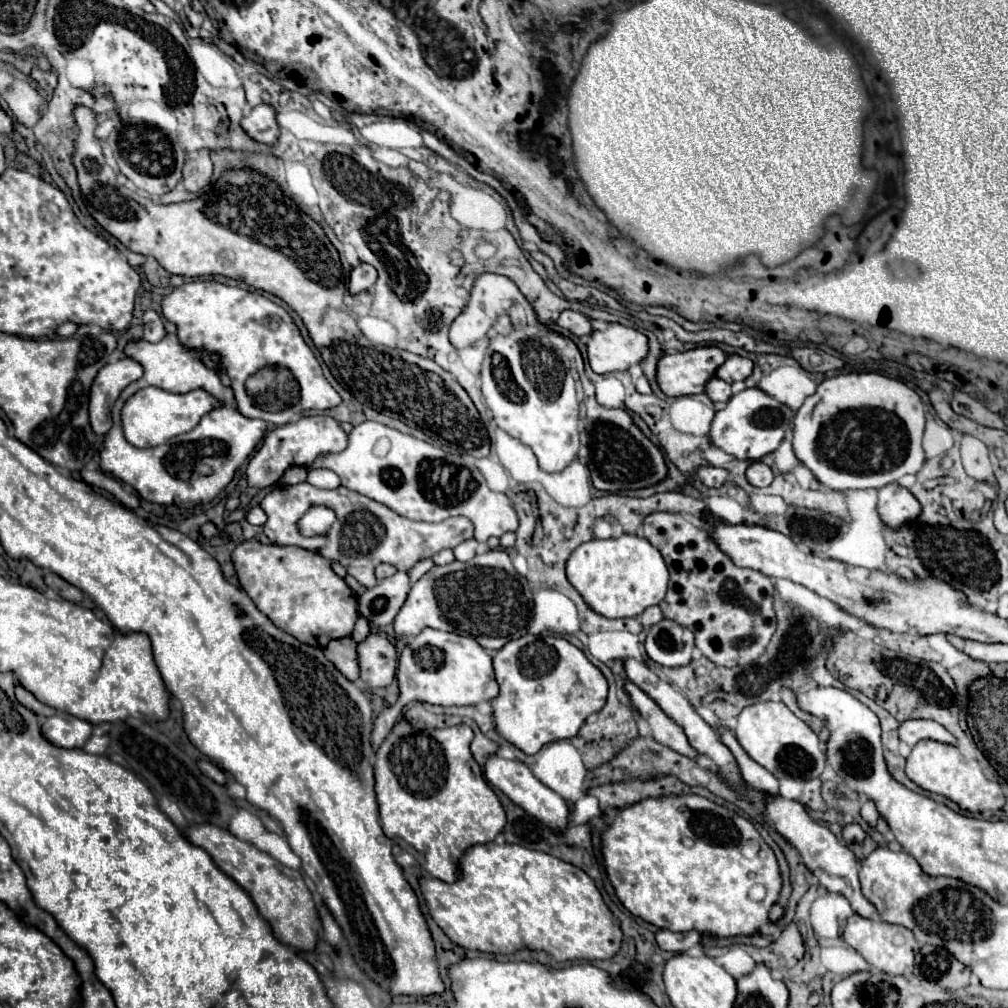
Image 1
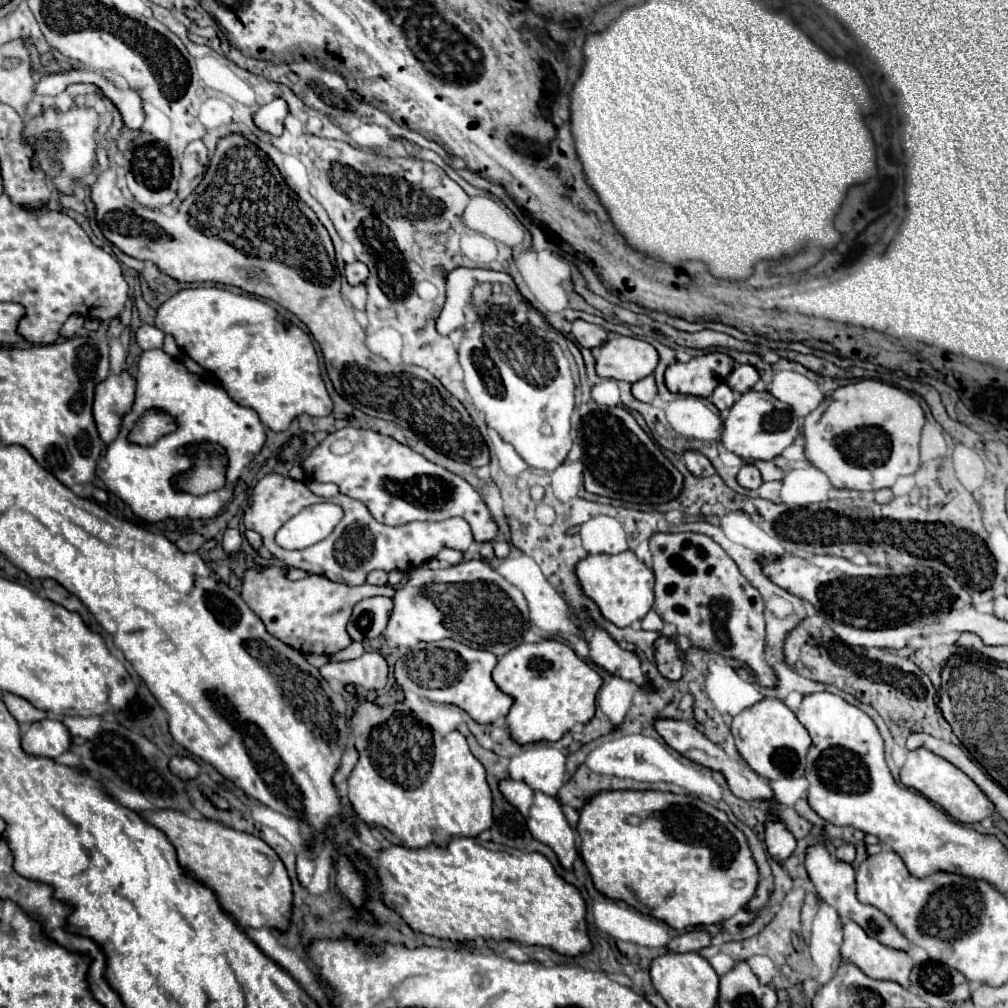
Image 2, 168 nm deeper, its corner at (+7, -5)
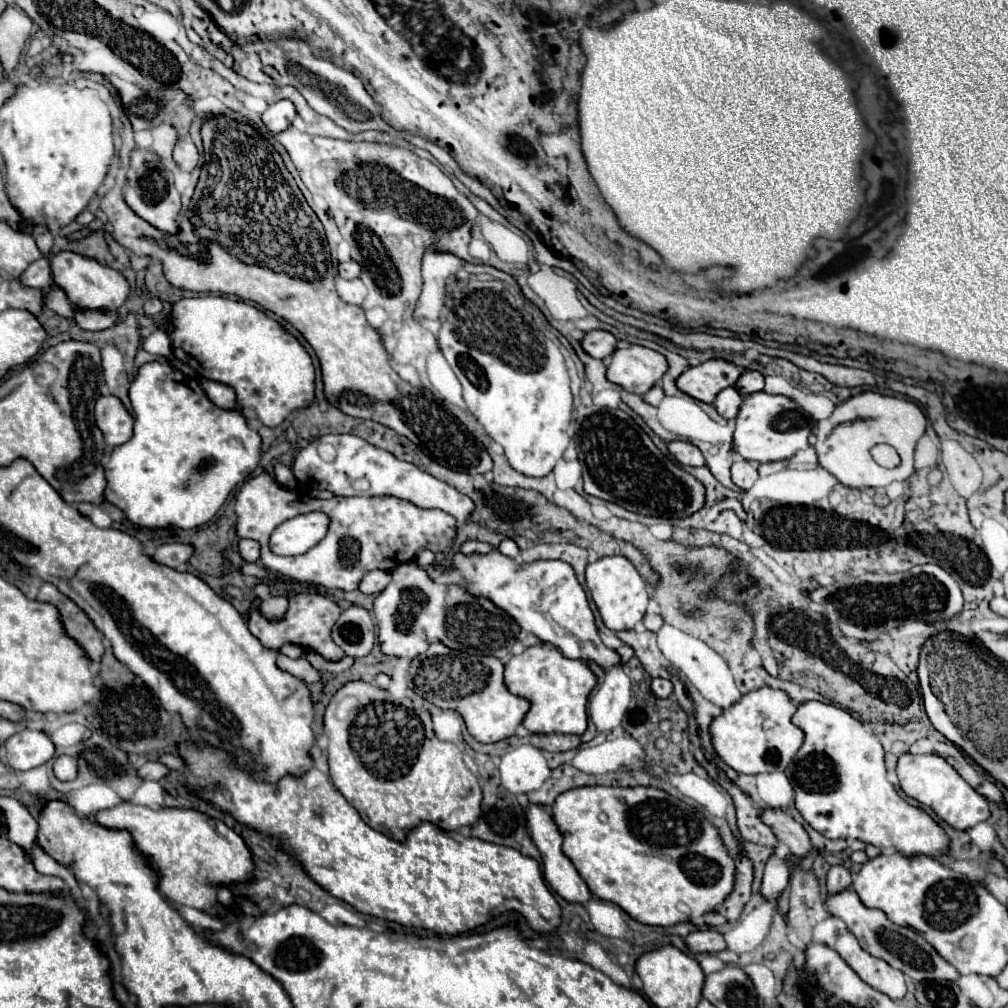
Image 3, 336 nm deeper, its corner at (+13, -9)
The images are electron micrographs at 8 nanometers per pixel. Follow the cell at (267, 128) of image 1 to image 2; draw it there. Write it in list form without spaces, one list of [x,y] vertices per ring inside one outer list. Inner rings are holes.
[[[275,98],[269,104],[259,106],[259,110],[253,114],[253,122],[259,130],[271,134],[271,136],[281,136],[283,132],[283,118],[287,116],[287,104],[283,98]]]

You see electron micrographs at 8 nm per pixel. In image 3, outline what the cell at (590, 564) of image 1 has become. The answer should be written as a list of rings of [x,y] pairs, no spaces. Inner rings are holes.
[[[607,556],[587,566],[587,586],[591,598],[609,630],[631,630],[643,616],[649,602],[647,582],[625,556]]]

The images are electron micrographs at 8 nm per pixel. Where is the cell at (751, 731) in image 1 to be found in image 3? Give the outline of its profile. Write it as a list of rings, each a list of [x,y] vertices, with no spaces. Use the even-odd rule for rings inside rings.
[[[763,686],[741,696],[741,702],[729,706],[709,724],[711,744],[717,756],[739,774],[761,774],[785,770],[803,744],[803,730],[791,722],[797,706],[783,690]]]

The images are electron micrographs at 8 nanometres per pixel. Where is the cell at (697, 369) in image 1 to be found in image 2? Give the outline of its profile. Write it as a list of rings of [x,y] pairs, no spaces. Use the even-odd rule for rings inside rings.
[[[723,352],[695,356],[689,362],[673,362],[665,370],[665,386],[673,394],[691,394],[707,398],[717,384],[725,382],[733,370],[733,360]]]

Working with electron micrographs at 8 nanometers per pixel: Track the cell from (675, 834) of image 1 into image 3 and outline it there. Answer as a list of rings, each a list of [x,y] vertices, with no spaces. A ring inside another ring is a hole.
[[[581,786],[555,798],[551,818],[563,836],[563,854],[573,862],[591,894],[621,906],[641,924],[673,926],[687,922],[689,916],[713,912],[733,890],[735,864],[729,858],[719,832],[699,810],[665,790],[651,786]]]

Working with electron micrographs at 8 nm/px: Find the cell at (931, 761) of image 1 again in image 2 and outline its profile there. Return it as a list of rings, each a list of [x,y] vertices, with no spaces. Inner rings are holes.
[[[917,748],[907,754],[907,760],[901,768],[901,782],[907,788],[913,788],[919,794],[923,794],[927,800],[941,806],[953,820],[961,824],[981,822],[983,818],[989,818],[995,814],[993,802],[983,794],[983,790],[965,772],[961,772],[957,766],[953,766],[951,762],[933,754],[927,748]]]

